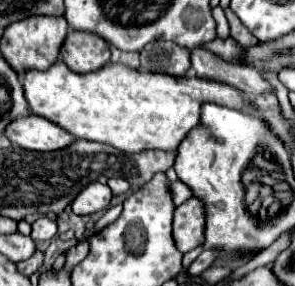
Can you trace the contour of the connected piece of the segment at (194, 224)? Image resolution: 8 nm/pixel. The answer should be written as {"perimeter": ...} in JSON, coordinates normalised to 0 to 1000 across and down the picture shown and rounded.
{"perimeter":[[[641,692],[627,713],[593,727],[586,762],[586,839],[614,888],[668,867],[688,853],[695,811],[695,734],[681,699]]]}

